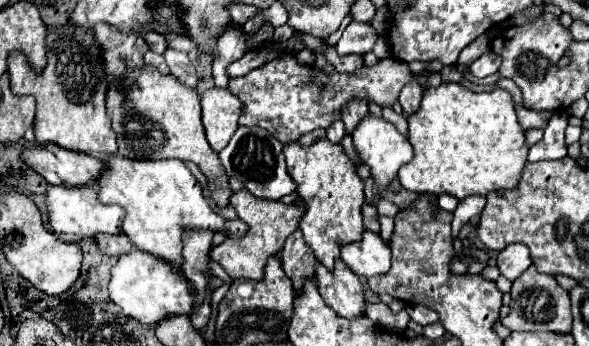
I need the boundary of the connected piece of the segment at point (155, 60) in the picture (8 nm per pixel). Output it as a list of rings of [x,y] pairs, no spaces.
[[[146,52],[144,54],[144,62],[146,64],[152,64],[152,66],[156,66],[162,74],[168,74],[168,66],[166,66],[166,62],[164,62],[164,56],[160,56],[160,54],[154,54],[154,52]]]

